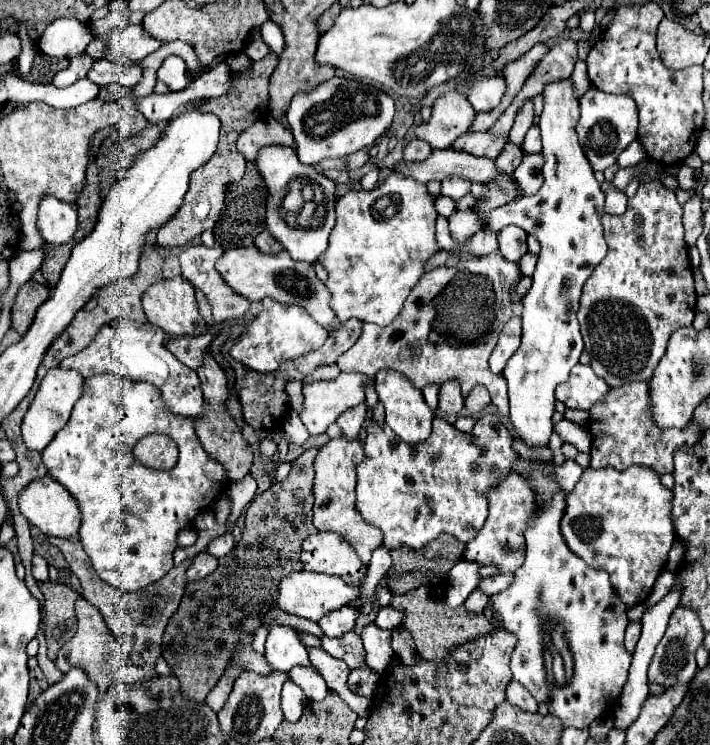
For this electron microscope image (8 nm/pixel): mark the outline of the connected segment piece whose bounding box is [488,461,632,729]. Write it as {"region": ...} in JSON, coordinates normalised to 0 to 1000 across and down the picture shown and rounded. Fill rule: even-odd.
{"region":[[[755,619],[755,624],[749,630],[744,630],[741,635],[732,635],[741,643],[741,648],[746,651],[746,656],[752,659],[752,670],[758,678],[755,691],[749,691],[744,697],[744,707],[738,713],[741,753],[732,764],[724,766],[724,777],[713,793],[704,793],[704,796],[687,801],[687,812],[696,817],[699,828],[707,834],[707,842],[715,850],[724,850],[730,855],[727,871],[724,871],[721,887],[718,887],[724,911],[730,917],[735,917],[758,944],[769,944],[775,957],[783,960],[794,976],[806,973],[806,976],[820,979],[820,976],[828,976],[839,962],[845,962],[851,957],[851,952],[856,952],[856,946],[865,946],[879,925],[879,917],[885,911],[887,887],[890,887],[890,879],[879,871],[879,847],[885,839],[885,828],[882,828],[879,809],[873,809],[865,788],[859,785],[856,769],[848,764],[828,761],[794,729],[794,721],[789,718],[789,697],[797,683],[797,659],[780,646],[777,635],[769,630],[769,621],[772,619]],[[766,831],[794,839],[794,855],[797,855],[806,882],[808,882],[808,906],[800,919],[772,917],[769,895],[766,895],[766,885],[763,885],[766,871],[769,871],[769,866],[766,866],[769,847],[763,847]]]}

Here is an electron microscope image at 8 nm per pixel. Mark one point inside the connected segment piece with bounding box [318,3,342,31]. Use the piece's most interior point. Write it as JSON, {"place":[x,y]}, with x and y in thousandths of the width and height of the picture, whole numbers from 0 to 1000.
{"place":[461,26]}

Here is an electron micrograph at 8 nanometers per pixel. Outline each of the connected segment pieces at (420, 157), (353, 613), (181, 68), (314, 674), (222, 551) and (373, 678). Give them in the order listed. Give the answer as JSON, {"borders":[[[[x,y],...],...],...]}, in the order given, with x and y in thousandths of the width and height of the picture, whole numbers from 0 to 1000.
{"borders":[[[[580,187],[569,200],[569,216],[580,216],[580,219],[597,216],[597,213],[603,213],[606,205],[608,205],[608,197],[603,192],[597,192],[592,187]]],[[[487,812],[476,820],[465,820],[462,826],[456,826],[448,839],[454,842],[454,847],[462,852],[462,855],[479,855],[482,850],[487,847],[496,847],[501,842],[501,834],[507,828],[507,820],[496,812]]],[[[239,74],[228,82],[225,93],[220,95],[223,106],[231,109],[239,122],[256,122],[262,114],[265,114],[265,98],[262,98],[262,85],[256,77],[248,77],[248,74]]],[[[414,895],[406,906],[423,925],[428,925],[434,938],[454,941],[462,933],[462,919],[448,901],[434,898],[434,895]]],[[[315,715],[315,718],[304,721],[304,723],[299,723],[290,740],[293,740],[299,748],[313,748],[313,745],[318,745],[327,734],[330,734],[330,721],[327,721],[327,715]]],[[[504,895],[496,898],[490,906],[490,922],[493,928],[510,933],[510,936],[527,936],[530,930],[530,917],[532,917],[532,906],[521,898],[521,895]]]]}

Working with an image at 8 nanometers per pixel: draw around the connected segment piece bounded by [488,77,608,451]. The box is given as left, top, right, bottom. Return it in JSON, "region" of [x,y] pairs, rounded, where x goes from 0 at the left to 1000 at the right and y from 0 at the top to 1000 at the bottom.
{"region":[[[792,106],[772,111],[766,117],[766,149],[761,154],[758,170],[763,184],[763,208],[769,213],[763,232],[766,232],[766,248],[761,256],[749,264],[732,264],[727,272],[715,272],[710,278],[701,278],[693,283],[687,294],[687,307],[704,310],[713,302],[735,305],[741,313],[755,315],[763,337],[758,342],[758,356],[749,369],[749,385],[735,401],[735,460],[727,468],[727,474],[715,482],[707,503],[715,511],[715,530],[718,530],[718,565],[730,581],[730,587],[741,595],[746,603],[766,603],[772,600],[775,584],[777,584],[777,554],[780,554],[780,522],[783,517],[794,514],[806,498],[806,493],[814,487],[817,474],[823,471],[817,436],[811,428],[814,407],[820,396],[820,385],[834,369],[837,358],[851,348],[854,342],[854,323],[848,315],[848,289],[851,289],[851,259],[845,254],[845,246],[837,240],[834,221],[828,219],[823,200],[814,192],[814,181],[808,176],[814,160],[817,160],[817,138],[814,128],[808,122],[806,106]]]}

